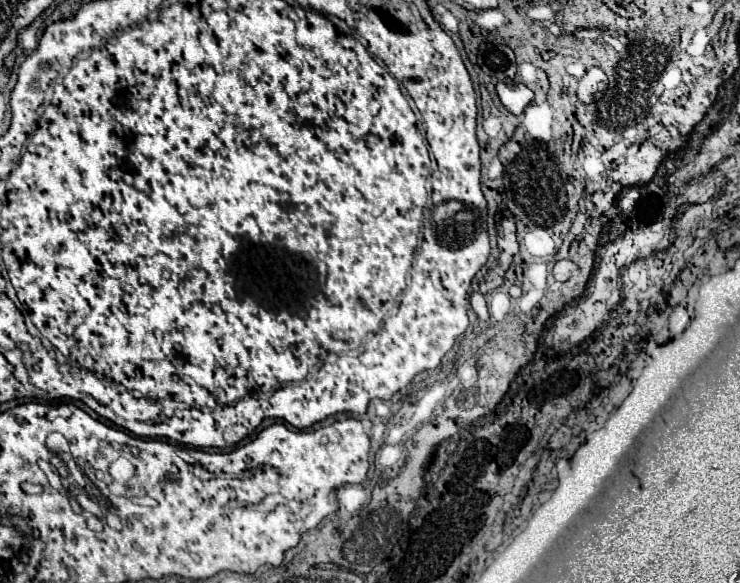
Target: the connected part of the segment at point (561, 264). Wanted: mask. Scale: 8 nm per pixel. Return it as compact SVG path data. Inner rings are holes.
M558 260L554 264L554 278L564 282L570 278L570 272L572 272L572 262L570 260Z

